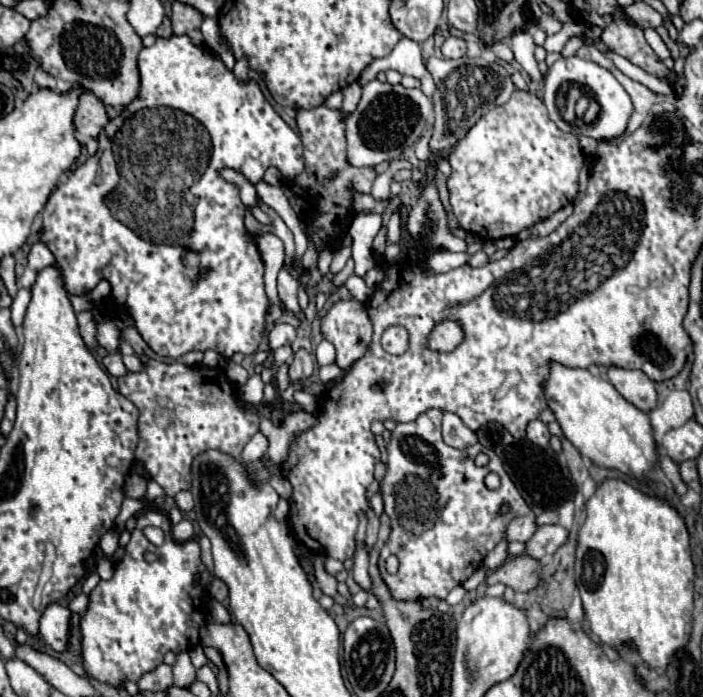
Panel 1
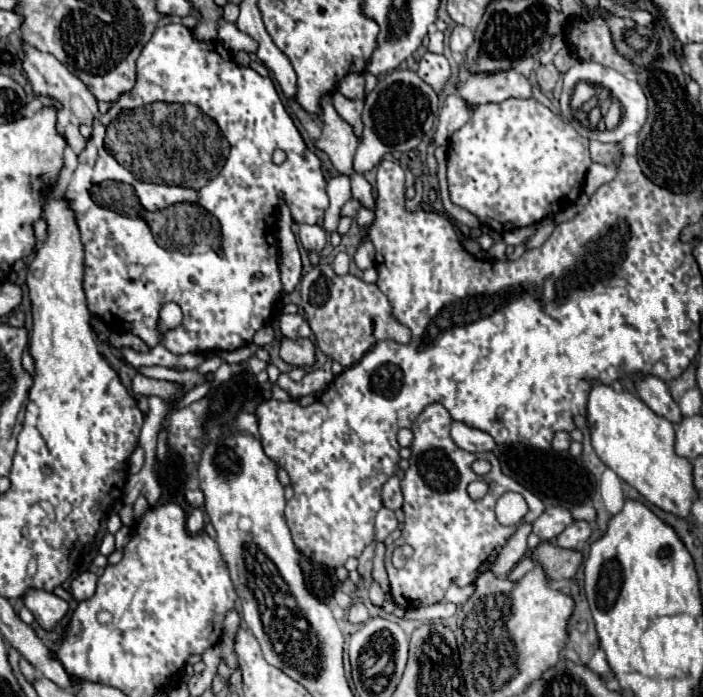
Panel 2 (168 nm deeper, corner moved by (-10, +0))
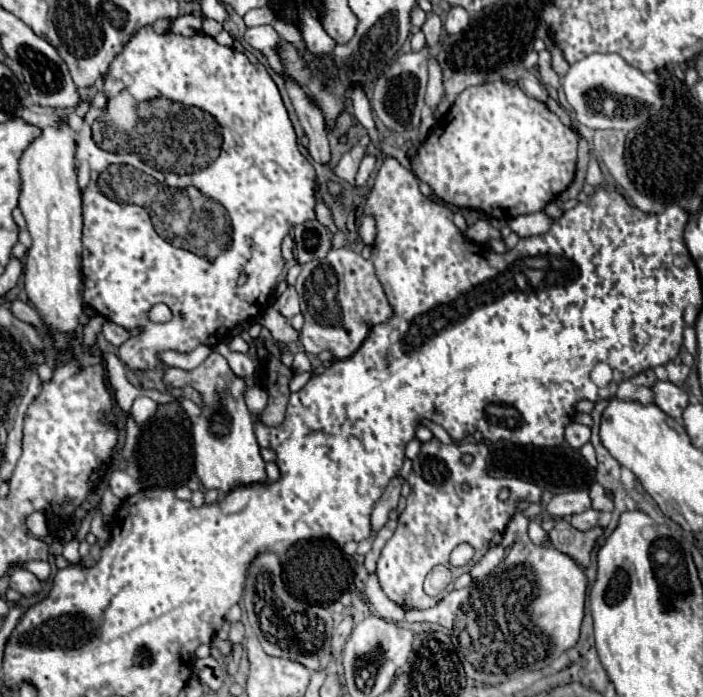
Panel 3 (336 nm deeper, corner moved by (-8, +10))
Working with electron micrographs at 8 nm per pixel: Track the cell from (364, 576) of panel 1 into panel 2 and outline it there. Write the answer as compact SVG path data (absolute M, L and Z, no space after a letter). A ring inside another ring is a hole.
M371 582L371 586L369 586L369 598L371 598L371 602L375 606L381 606L385 612L391 612L393 610L393 606L383 600L383 590L381 590L381 586L377 582Z

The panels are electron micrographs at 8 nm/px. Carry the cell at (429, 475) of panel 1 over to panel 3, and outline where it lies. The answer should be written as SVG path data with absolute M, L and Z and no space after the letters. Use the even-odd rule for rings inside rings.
M433 440L433 442L425 442L417 460L413 460L413 470L407 478L407 482L411 486L411 492L407 496L407 506L401 512L397 528L395 528L393 536L387 540L387 544L381 552L381 558L377 562L377 570L375 570L383 592L389 596L389 600L399 604L401 608L405 608L405 610L425 610L425 608L435 606L437 596L431 598L423 592L423 580L425 580L427 572L437 564L449 566L449 554L461 542L469 542L477 552L475 552L473 562L469 566L451 568L453 578L461 576L463 572L469 572L491 546L497 546L501 542L505 526L511 520L511 516L515 514L515 502L517 500L529 500L529 502L541 500L541 490L535 484L529 484L529 482L523 482L523 480L517 480L517 478L503 478L503 480L491 478L485 472L485 458L487 458L487 446L483 442L479 442L479 444L441 444L441 442ZM465 454L473 456L471 464L463 462ZM463 484L469 484L471 490L463 492L461 490ZM503 488L509 490L507 502L499 500L499 490L503 490Z

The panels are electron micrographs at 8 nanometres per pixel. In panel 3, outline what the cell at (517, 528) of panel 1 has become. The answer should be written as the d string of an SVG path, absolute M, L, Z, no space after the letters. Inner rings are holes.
M587 490L557 494L547 504L547 512L553 518L565 518L565 516L571 516L571 514L577 514L577 512L585 512L589 508L591 508L591 498L589 498Z

